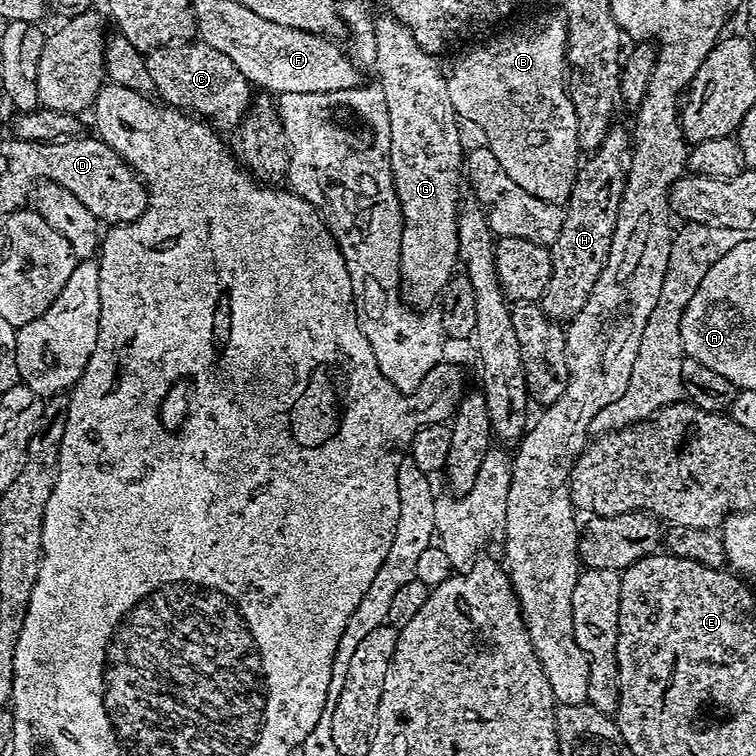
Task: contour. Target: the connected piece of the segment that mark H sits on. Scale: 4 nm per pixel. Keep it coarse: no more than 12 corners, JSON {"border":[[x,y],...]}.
{"border":[[629,129],[576,169],[542,297],[571,322],[610,254]]}

